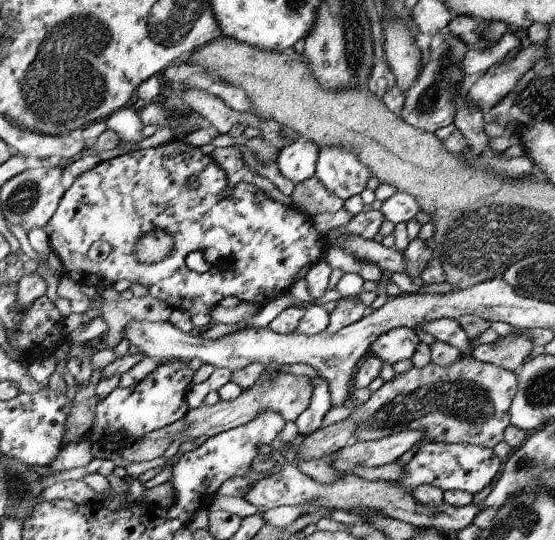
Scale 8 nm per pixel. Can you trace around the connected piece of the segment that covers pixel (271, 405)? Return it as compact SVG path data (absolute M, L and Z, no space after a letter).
M277 368L267 370L265 373L272 375L277 373L277 377L271 380L257 380L253 386L243 389L241 395L235 400L226 402L220 400L213 406L199 406L195 410L189 409L185 416L185 430L181 436L183 439L193 438L193 441L205 436L210 438L227 430L243 426L257 418L261 412L277 412L285 422L296 422L297 418L307 409L310 404L311 396L314 389L314 380L307 376L295 376L294 374L283 374Z

